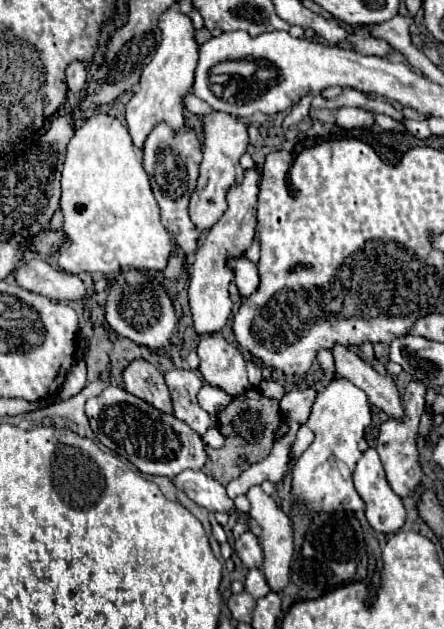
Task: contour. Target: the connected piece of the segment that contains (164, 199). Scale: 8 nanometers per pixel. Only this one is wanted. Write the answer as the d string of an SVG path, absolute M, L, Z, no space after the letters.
M158 124L148 136L144 146L144 168L148 172L156 202L160 206L162 226L174 238L178 250L184 252L186 256L196 252L200 236L200 230L196 230L196 226L188 216L188 200L192 190L196 188L200 160L202 160L202 144L194 130L184 128L180 132L172 132L168 124Z

